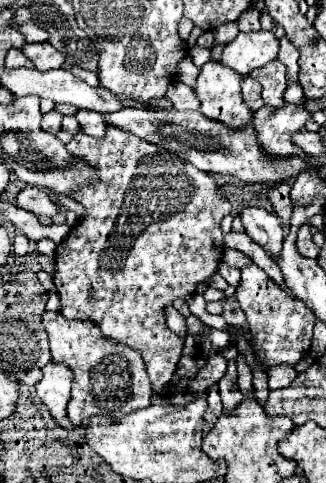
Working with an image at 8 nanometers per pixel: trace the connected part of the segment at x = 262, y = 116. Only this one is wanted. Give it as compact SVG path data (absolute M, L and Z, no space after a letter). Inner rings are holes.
M286 102L282 108L270 108L270 106L262 106L260 110L254 112L252 116L252 124L256 128L256 134L258 134L258 140L260 140L260 146L264 148L264 152L270 152L272 156L290 156L290 154L296 154L296 156L308 156L304 150L300 150L294 142L292 142L292 136L304 128L306 120L310 118L310 112L304 108L304 104L290 104Z

